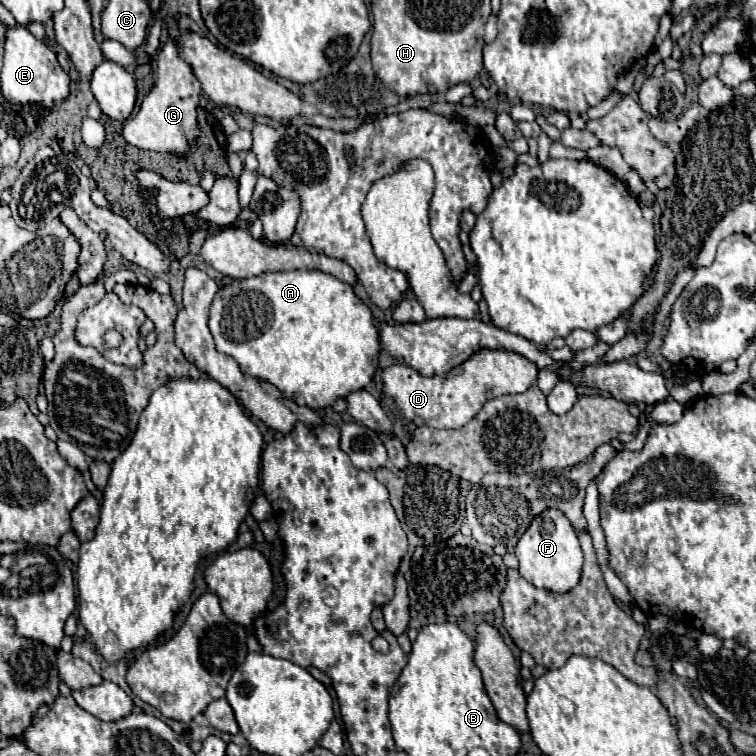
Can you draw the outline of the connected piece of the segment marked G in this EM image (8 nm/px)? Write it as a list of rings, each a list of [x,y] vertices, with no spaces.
[[[166,41],[166,45],[156,55],[156,63],[158,63],[156,83],[150,89],[150,93],[142,99],[138,115],[132,121],[124,123],[122,135],[130,145],[134,145],[138,149],[186,157],[188,149],[200,137],[196,109],[198,109],[202,89],[190,69],[190,65],[180,59],[178,47],[174,41]]]

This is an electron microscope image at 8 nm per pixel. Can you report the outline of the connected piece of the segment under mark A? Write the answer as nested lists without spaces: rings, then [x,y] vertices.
[[[282,271],[262,273],[242,281],[234,279],[218,289],[210,305],[208,325],[214,335],[216,349],[234,357],[244,375],[272,383],[286,399],[314,411],[330,407],[336,399],[346,397],[352,391],[364,389],[378,367],[376,357],[380,351],[380,339],[372,321],[372,311],[354,295],[350,285],[322,271]]]

